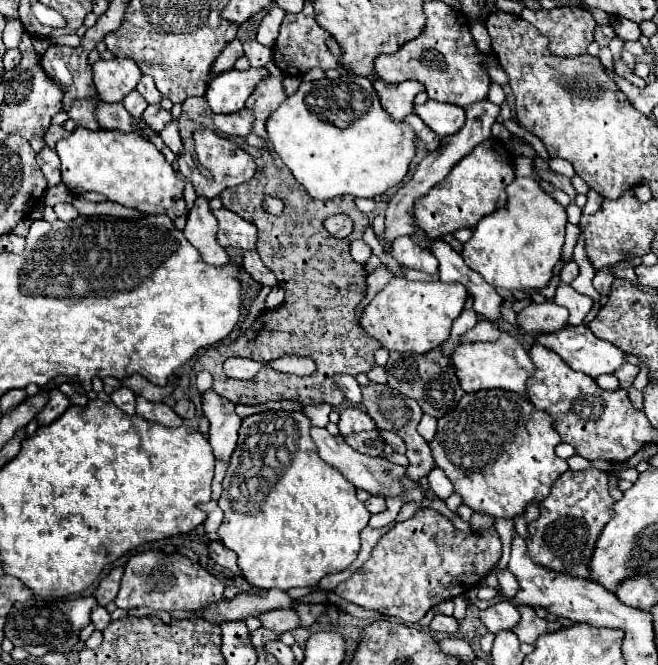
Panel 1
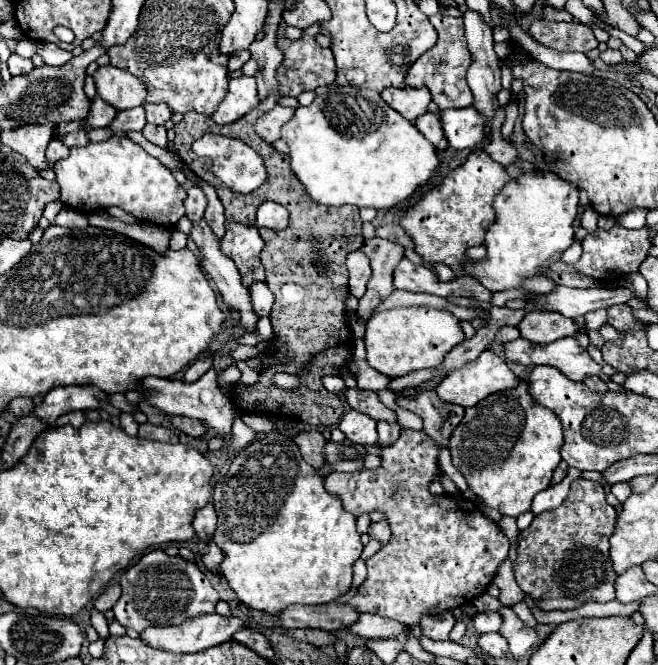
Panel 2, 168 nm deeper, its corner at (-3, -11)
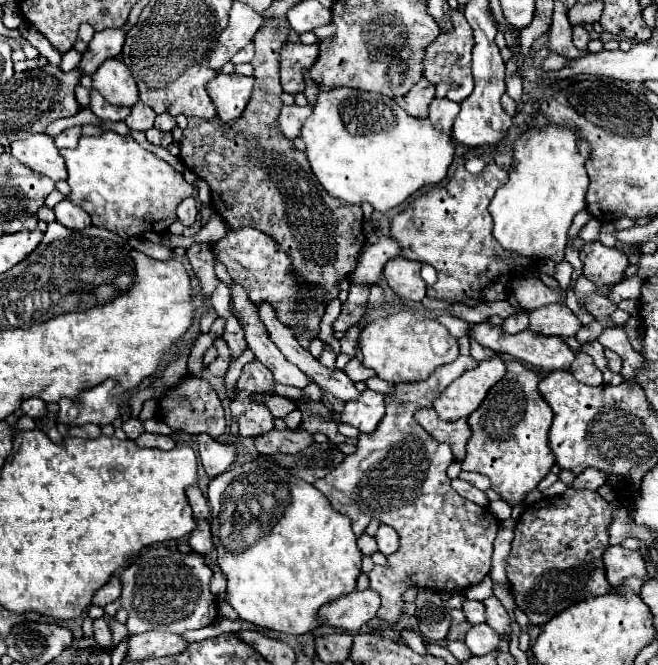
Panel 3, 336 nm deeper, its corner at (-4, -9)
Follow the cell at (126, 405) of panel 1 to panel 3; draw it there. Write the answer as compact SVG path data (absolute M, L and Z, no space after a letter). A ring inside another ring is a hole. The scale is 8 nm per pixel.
M127 419L125 423L123 423L123 431L127 433L127 437L129 439L137 439L141 433L145 433L145 429L143 429L143 423L141 423L141 419Z

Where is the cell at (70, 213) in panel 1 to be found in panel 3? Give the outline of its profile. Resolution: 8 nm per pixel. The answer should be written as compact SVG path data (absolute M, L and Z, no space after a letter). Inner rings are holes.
M63 199L61 203L57 203L53 207L55 211L55 221L61 223L63 227L67 229L75 229L75 231L81 231L85 227L91 225L91 217L87 211L83 211L81 207L73 205L69 199Z

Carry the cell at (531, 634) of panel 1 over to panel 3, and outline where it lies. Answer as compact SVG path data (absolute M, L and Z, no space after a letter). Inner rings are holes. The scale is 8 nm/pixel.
M487 597L485 601L483 601L483 605L485 605L485 619L487 619L487 623L499 633L499 635L503 635L503 633L511 633L511 625L509 625L509 615L507 615L507 611L503 609L503 605L501 605L501 601L497 599L497 597Z

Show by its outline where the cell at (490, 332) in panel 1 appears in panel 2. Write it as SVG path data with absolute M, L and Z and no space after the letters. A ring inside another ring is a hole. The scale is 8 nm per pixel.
M506 325L506 327L500 327L500 329L498 329L494 341L496 341L496 343L508 343L508 341L514 341L514 339L518 339L518 337L520 337L518 329L512 327L512 325Z

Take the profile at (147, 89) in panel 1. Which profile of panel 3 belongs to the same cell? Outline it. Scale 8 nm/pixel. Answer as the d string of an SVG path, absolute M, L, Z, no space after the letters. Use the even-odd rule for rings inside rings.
M163 113L163 115L157 115L155 127L161 129L161 131L173 131L177 127L177 123L175 123L175 119L169 113Z

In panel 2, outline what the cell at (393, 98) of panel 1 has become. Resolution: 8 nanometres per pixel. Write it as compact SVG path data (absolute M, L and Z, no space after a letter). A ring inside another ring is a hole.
M384 89L382 99L394 109L398 111L406 121L414 121L418 115L426 113L426 107L430 103L430 91L428 89Z

